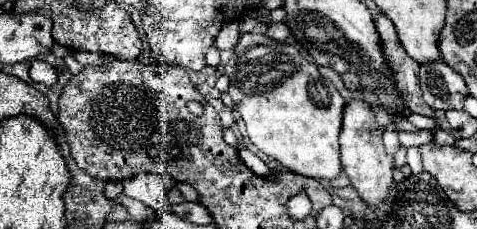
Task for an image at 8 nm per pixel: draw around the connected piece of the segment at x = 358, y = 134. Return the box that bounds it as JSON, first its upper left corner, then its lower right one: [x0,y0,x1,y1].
[340,101,394,209]

